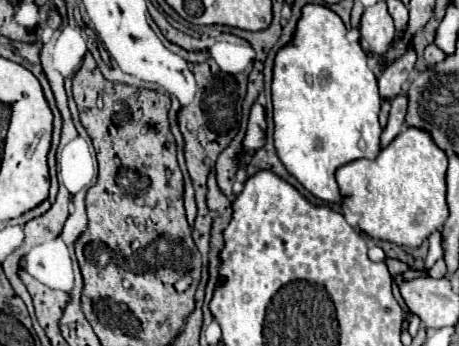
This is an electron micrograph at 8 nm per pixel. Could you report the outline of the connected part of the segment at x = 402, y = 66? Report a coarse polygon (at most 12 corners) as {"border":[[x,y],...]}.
{"border":[[408,49],[400,61],[388,65],[378,79],[380,97],[400,95],[416,65]]}

